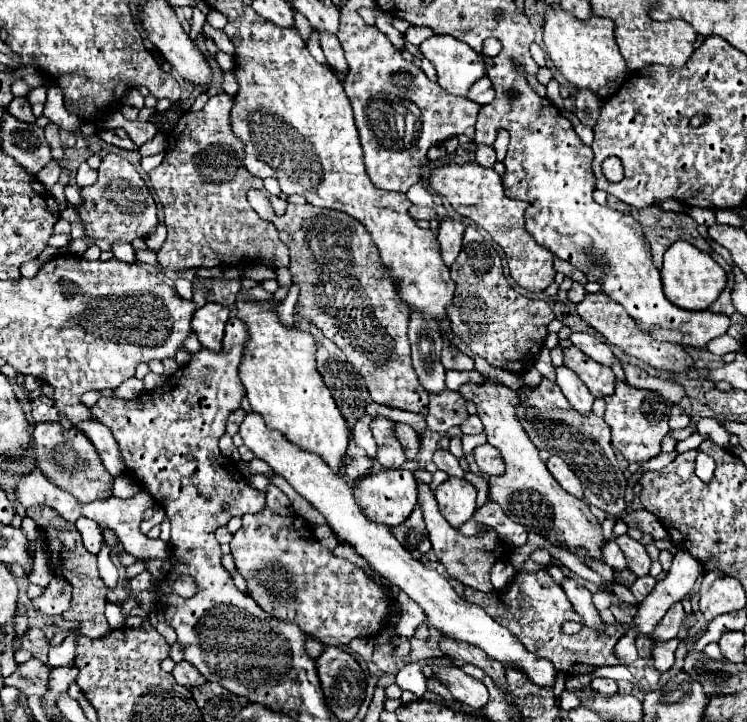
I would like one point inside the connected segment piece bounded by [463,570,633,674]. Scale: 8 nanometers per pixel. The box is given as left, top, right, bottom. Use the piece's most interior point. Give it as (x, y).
(534, 610)

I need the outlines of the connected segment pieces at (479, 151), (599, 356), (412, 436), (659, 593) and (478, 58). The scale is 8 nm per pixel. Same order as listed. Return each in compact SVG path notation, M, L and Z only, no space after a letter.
M475 144L473 150L475 150L475 160L477 160L483 168L493 168L493 164L497 162L493 148L489 148L489 146L477 146L477 144Z
M575 332L575 334L571 334L569 340L573 342L573 346L577 346L581 352L585 352L587 356L591 356L599 364L605 364L605 366L611 368L613 362L617 360L615 354L613 354L613 350L605 342L601 342L597 336L593 336L593 334Z
M399 424L399 426L395 426L395 430L397 430L397 438L405 450L407 460L415 460L417 454L421 452L421 440L419 440L417 432L409 424Z
M679 550L667 572L667 578L659 582L653 592L639 604L639 612L633 622L639 626L639 634L651 634L651 630L665 616L669 606L683 600L693 590L699 576L699 562L685 550Z
M431 36L419 46L419 52L433 62L439 76L437 82L455 96L467 96L469 88L485 74L483 54L473 52L453 36Z

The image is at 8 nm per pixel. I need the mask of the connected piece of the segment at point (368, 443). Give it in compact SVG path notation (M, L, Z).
M363 416L361 420L355 422L355 426L353 426L353 442L359 448L363 448L371 458L375 458L377 448L375 448L375 440L371 436L371 430L369 430L369 422L371 422L371 416Z

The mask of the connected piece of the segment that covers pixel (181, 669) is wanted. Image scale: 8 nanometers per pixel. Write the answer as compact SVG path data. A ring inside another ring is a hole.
M179 662L177 666L175 666L175 670L173 670L173 676L175 676L175 680L179 682L179 684L183 684L183 686L187 686L187 688L193 688L193 686L201 686L201 684L205 684L207 680L205 680L205 676L191 664L191 662Z

